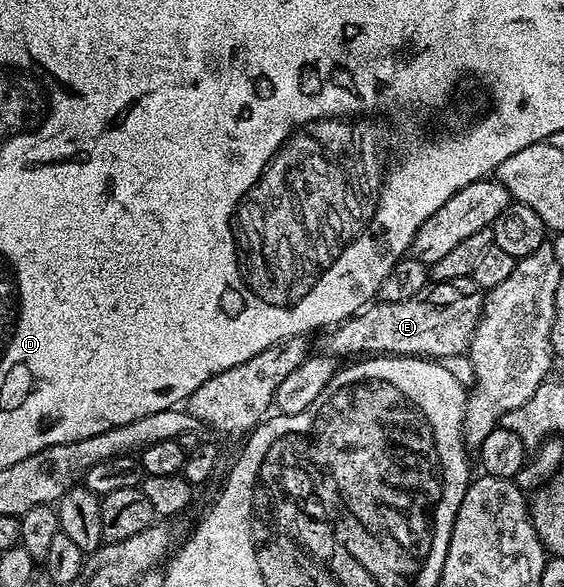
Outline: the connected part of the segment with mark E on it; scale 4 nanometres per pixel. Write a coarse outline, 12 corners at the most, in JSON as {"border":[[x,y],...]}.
{"border":[[483,296],[374,301],[319,334],[324,355],[450,361]]}

